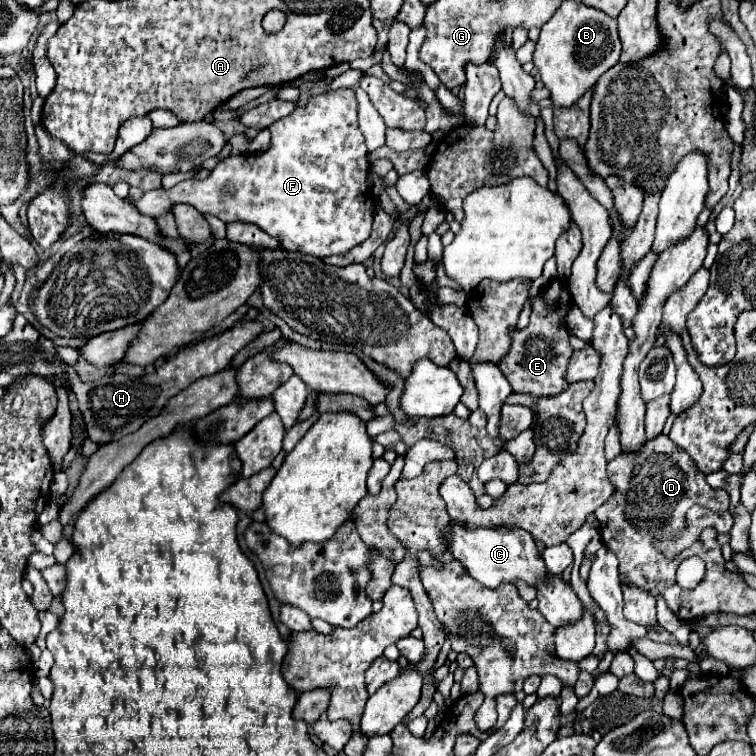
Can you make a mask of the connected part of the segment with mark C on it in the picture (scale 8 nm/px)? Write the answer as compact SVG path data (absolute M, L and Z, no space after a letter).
M450 522L444 536L452 536L450 552L456 560L464 564L468 574L488 588L498 588L500 584L514 584L514 580L524 580L528 586L536 586L548 580L548 568L544 564L542 552L538 550L534 538L520 528L478 528L466 530L456 522Z

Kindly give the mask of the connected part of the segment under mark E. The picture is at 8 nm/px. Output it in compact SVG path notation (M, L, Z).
M560 278L552 280L544 292L532 298L530 322L526 328L512 328L512 348L508 356L500 360L498 368L504 372L514 392L526 392L534 398L558 396L570 384L564 380L564 372L568 370L568 360L574 352L570 346L570 332L566 328L566 316L574 308L572 294L568 294L568 284Z

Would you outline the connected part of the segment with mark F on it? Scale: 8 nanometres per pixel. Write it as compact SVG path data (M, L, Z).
M328 90L320 96L312 96L304 108L296 108L290 116L274 122L270 128L272 142L262 154L228 156L222 160L206 180L184 180L170 190L150 190L140 200L128 200L142 214L158 218L174 204L192 204L202 214L212 214L226 224L248 222L262 228L266 234L280 240L290 252L304 252L316 258L334 254L346 254L372 232L372 218L376 202L368 192L368 148L356 122L356 96L354 90Z

